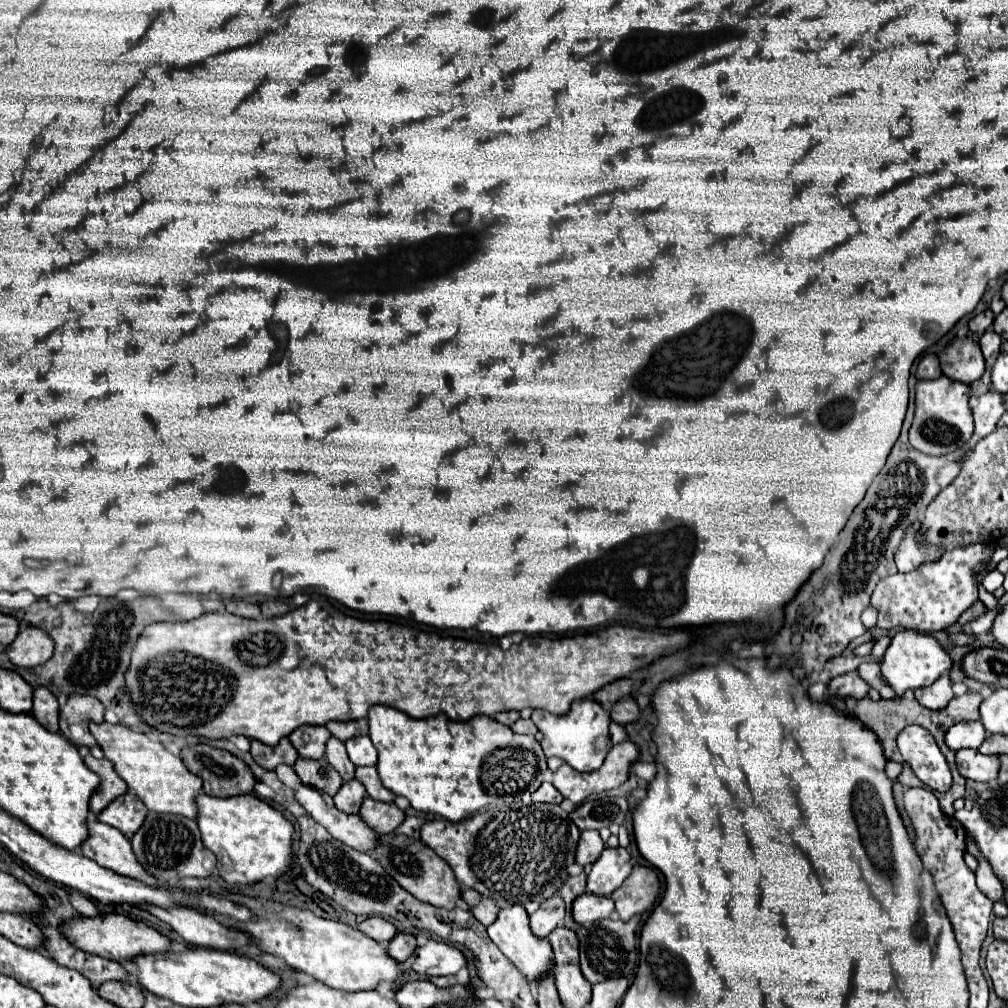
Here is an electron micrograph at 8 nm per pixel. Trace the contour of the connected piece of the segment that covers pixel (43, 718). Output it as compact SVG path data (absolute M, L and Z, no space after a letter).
M43 686L35 688L33 716L49 732L59 732L59 704L57 704L57 698Z

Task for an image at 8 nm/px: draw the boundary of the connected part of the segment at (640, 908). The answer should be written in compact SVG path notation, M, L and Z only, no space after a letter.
M633 866L633 872L625 878L625 884L611 894L615 910L621 920L629 920L635 914L647 912L659 894L657 872L649 866Z

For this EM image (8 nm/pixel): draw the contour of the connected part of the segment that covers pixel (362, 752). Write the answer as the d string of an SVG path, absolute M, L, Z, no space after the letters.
M355 736L345 742L349 760L355 766L375 766L377 764L377 750L371 744L369 736Z

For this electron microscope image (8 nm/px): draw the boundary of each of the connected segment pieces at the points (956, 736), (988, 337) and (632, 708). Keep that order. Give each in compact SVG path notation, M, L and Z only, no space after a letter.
M957 722L947 730L945 742L951 750L979 748L985 740L985 728L981 722Z
M989 328L989 332L981 334L979 336L979 346L983 350L983 356L985 356L985 364L993 364L997 354L999 354L999 346L1001 346L1001 338Z
M623 698L611 706L609 714L613 722L619 722L625 726L627 722L635 722L639 718L639 706L633 698Z

